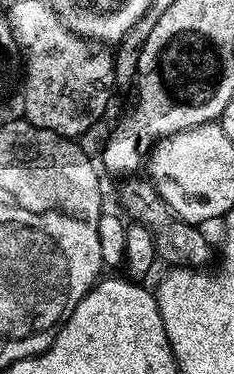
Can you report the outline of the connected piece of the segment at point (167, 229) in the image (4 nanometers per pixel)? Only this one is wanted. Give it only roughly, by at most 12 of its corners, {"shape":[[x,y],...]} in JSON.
{"shape":[[134,177],[125,206],[173,268],[214,261],[200,225],[184,222],[152,181]]}

